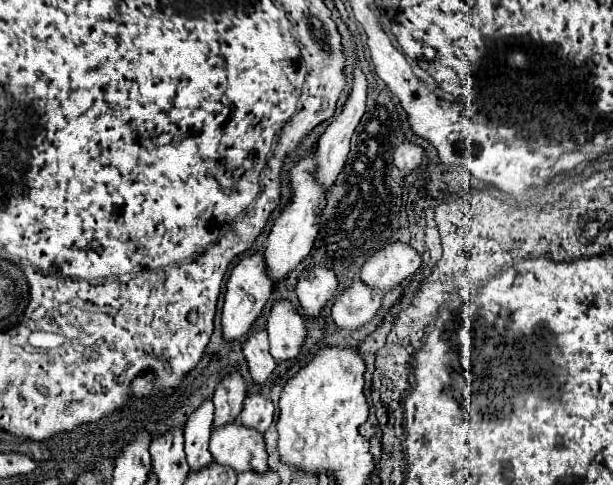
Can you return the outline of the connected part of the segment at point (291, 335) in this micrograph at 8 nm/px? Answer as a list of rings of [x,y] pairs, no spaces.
[[[289,300],[273,302],[267,320],[267,332],[271,342],[271,356],[277,362],[297,358],[305,340],[305,322]]]

